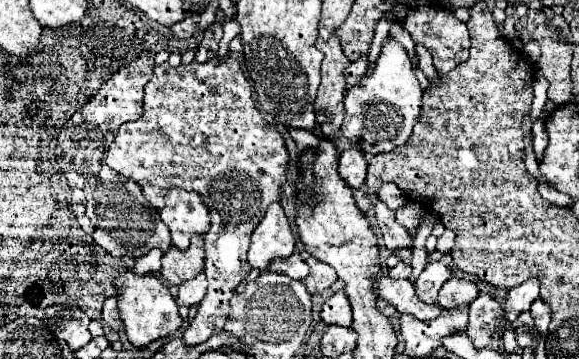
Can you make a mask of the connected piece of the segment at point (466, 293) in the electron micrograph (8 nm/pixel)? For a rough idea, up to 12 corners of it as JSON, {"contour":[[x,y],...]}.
{"contour":[[454,277],[438,293],[444,309],[470,305],[478,297],[478,285]]}

